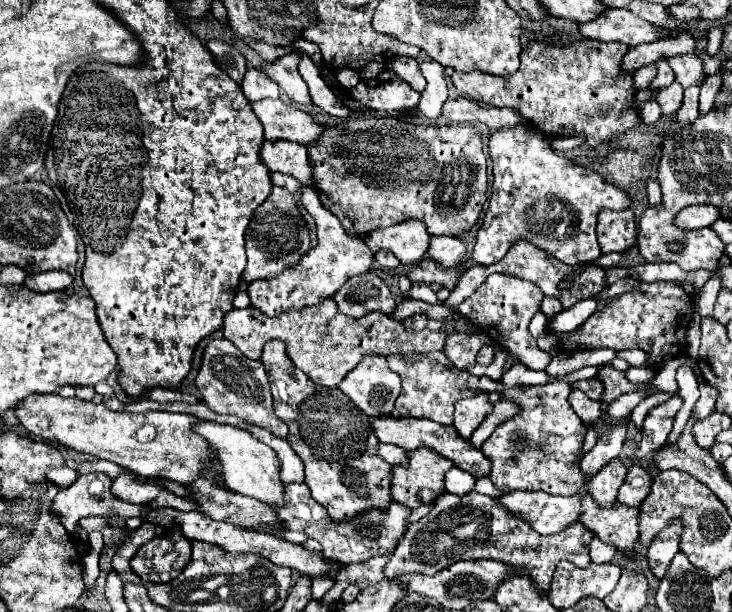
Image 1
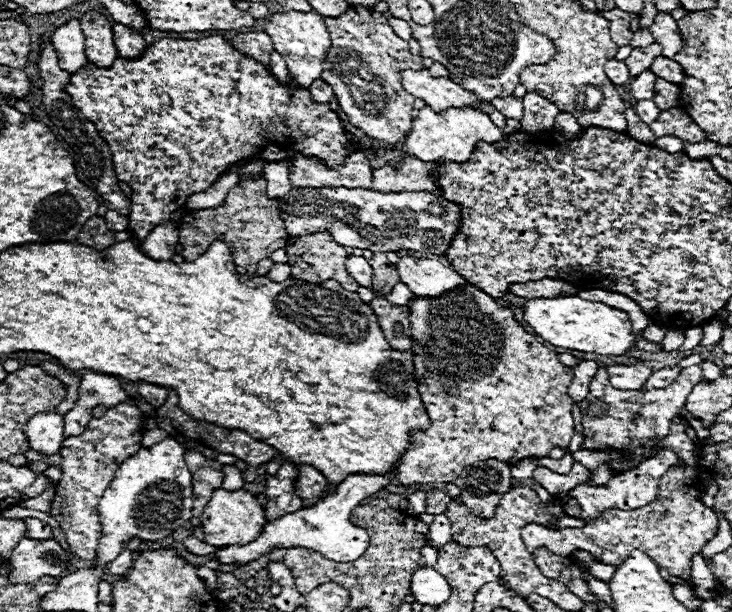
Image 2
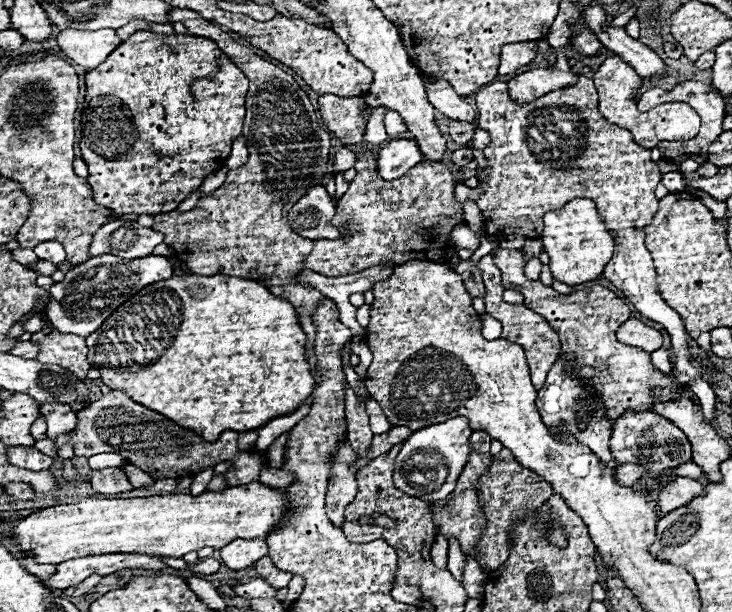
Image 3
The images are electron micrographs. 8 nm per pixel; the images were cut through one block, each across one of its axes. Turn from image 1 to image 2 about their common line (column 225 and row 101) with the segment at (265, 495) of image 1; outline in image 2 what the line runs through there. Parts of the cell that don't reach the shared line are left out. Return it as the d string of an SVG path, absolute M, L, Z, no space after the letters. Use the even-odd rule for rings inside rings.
M402 70L400 82L404 90L408 90L414 98L424 100L432 110L442 112L450 106L474 106L480 100L476 94L462 90L458 84L454 84L450 78L432 78L430 72L424 70Z

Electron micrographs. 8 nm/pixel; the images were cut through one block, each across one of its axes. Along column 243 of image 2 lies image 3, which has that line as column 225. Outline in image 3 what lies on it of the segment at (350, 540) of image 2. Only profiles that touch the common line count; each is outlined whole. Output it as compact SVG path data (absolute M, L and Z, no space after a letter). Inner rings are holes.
M242 538L232 540L220 550L222 562L230 570L244 570L256 564L260 558L264 558L266 552L268 552L268 546L264 540L242 540Z

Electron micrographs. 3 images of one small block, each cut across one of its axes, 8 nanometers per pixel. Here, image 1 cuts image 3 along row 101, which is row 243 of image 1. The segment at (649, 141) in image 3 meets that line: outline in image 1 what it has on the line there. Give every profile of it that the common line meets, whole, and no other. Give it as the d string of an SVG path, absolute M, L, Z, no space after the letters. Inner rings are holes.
M632 208L622 211L604 209L600 211L598 219L600 221L597 224L596 234L602 254L624 252L636 244L638 224Z

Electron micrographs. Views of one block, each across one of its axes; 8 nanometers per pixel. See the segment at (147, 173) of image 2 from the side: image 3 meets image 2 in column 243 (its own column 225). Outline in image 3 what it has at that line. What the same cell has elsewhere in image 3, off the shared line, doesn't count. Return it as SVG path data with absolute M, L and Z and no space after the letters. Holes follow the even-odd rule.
M138 30L132 36L128 36L108 58L104 64L98 68L92 68L86 74L86 98L84 98L84 110L80 116L80 126L82 126L82 136L80 136L80 148L82 148L82 160L88 164L90 170L90 186L94 192L94 202L110 208L116 214L162 214L176 210L182 200L186 200L192 192L200 188L206 176L214 174L220 170L230 156L232 142L240 136L242 132L242 120L244 120L244 96L248 92L248 80L246 76L236 68L236 64L220 52L214 40L202 38L202 36L188 36L188 34L172 34L172 36L162 36L162 34L152 34L146 30Z

